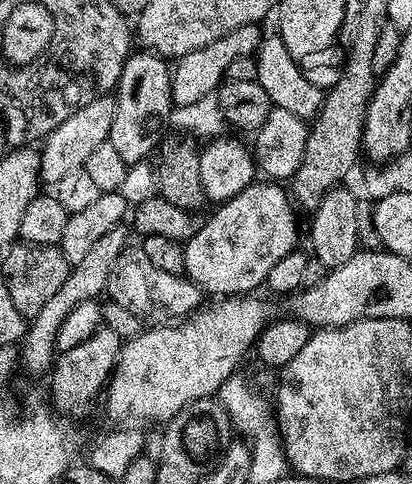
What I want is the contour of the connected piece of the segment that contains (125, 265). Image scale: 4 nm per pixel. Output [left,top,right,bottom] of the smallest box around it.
[105,246,203,326]

